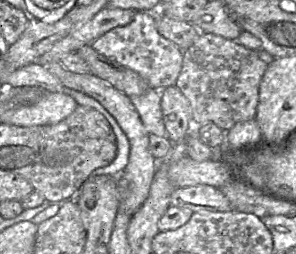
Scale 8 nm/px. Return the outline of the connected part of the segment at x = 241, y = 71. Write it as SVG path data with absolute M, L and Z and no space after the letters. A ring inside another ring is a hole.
M201 34L183 51L183 64L175 85L191 105L193 127L214 123L228 132L237 123L255 119L260 83L268 64L258 53L234 40Z

